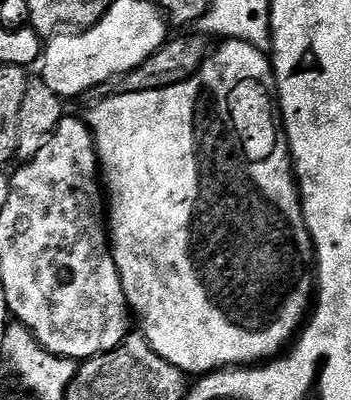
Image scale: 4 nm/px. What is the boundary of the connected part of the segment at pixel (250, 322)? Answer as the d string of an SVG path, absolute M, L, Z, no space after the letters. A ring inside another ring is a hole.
M224 41L219 51L208 53L207 59L203 61L203 67L198 70L189 80L181 84L173 84L169 88L161 88L153 92L137 92L136 94L117 94L104 97L104 102L99 102L91 110L91 115L86 115L85 121L91 128L91 134L95 138L95 151L99 153L99 164L101 167L101 178L105 183L105 198L109 203L109 241L111 251L117 264L117 272L121 276L121 284L125 288L127 305L134 317L137 319L138 329L141 331L147 343L169 364L183 371L188 376L202 376L214 374L216 370L228 368L250 368L256 364L262 364L276 356L282 355L292 345L293 339L298 335L301 327L309 317L309 311L313 306L313 270L309 265L315 261L315 245L309 236L309 228L305 224L303 215L303 201L299 198L299 187L295 181L293 167L291 164L291 152L287 149L287 140L281 125L281 115L277 109L277 87L275 85L275 71L271 65L270 57L264 51L253 48L244 42Z

